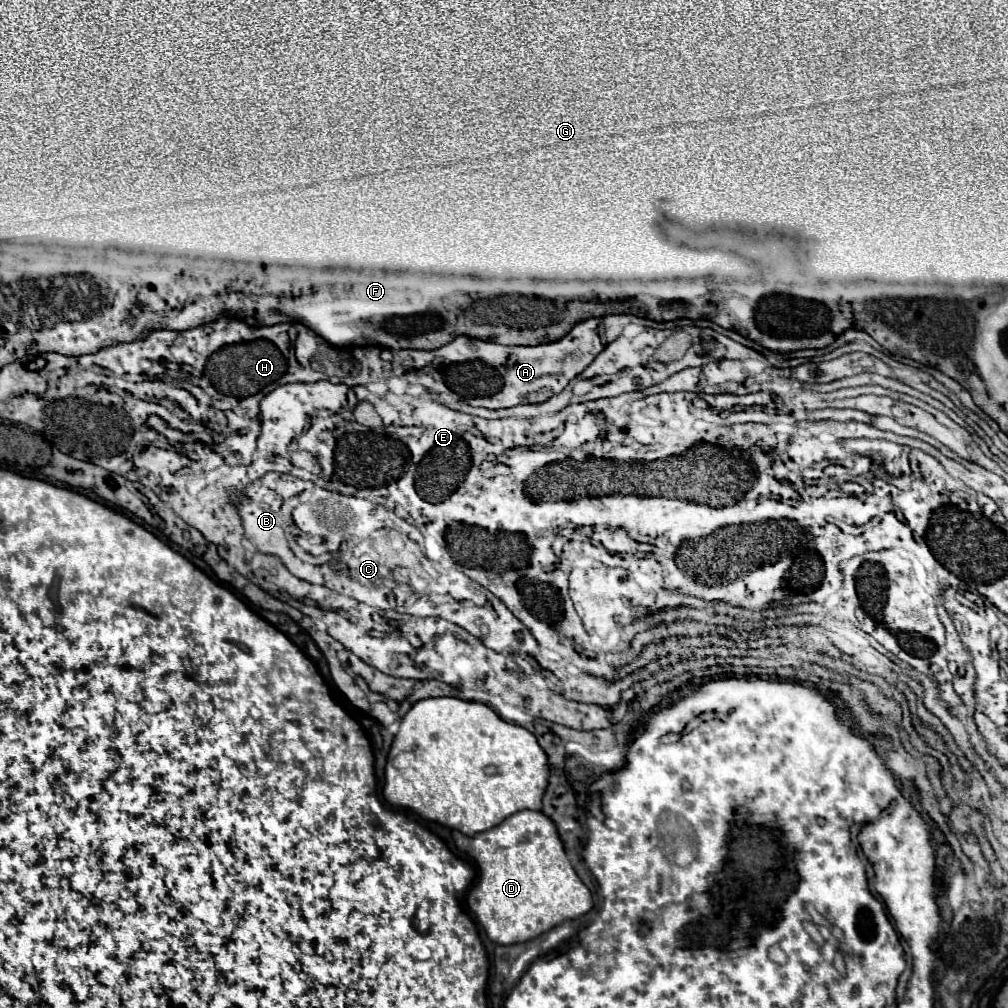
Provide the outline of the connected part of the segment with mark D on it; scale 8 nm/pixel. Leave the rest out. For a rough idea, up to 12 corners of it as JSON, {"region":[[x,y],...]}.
{"region":[[519,811],[465,837],[467,903],[493,943],[585,915],[555,823]]}

